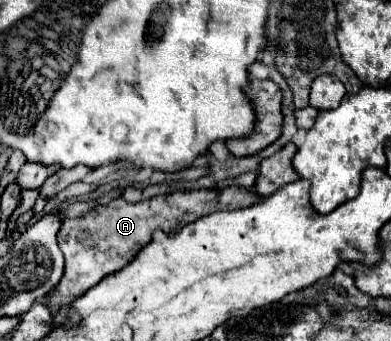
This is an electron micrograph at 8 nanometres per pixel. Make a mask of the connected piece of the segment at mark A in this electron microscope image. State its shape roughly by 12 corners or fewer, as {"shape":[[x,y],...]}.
{"shape":[[177,191],[115,199],[57,233],[59,315],[151,241],[213,211],[263,201],[255,191]]}

